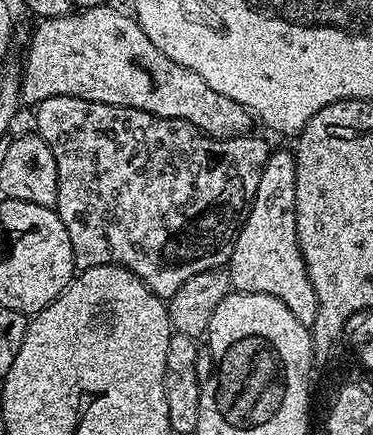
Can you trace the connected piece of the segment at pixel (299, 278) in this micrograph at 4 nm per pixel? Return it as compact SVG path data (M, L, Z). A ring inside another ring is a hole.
M272 150L261 173L261 185L251 202L251 210L243 220L243 228L235 238L231 260L225 270L235 291L265 293L277 297L308 329L314 328L317 317L317 293L305 269L303 254L297 241L295 216L295 156L290 150Z

